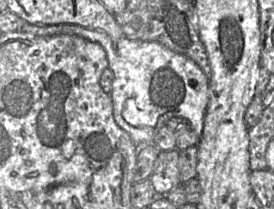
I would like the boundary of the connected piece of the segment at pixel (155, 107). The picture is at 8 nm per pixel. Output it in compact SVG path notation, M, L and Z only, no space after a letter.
M25 24L20 32L35 36L76 35L100 44L106 51L108 67L114 75L110 93L114 119L136 145L153 145L160 128L173 117L187 120L193 131L199 137L202 136L209 103L209 78L187 56L157 42L113 38L103 31L79 25Z

